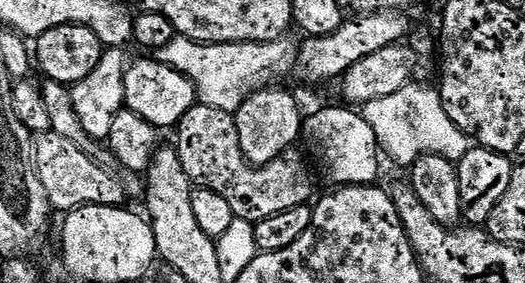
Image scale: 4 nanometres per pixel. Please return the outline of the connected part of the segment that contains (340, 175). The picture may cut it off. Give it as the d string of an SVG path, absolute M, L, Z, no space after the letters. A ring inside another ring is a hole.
M350 107L342 109L322 109L305 118L302 137L310 144L310 153L318 160L318 165L331 177L338 187L348 185L374 185L378 177L378 140L368 127L361 112Z

